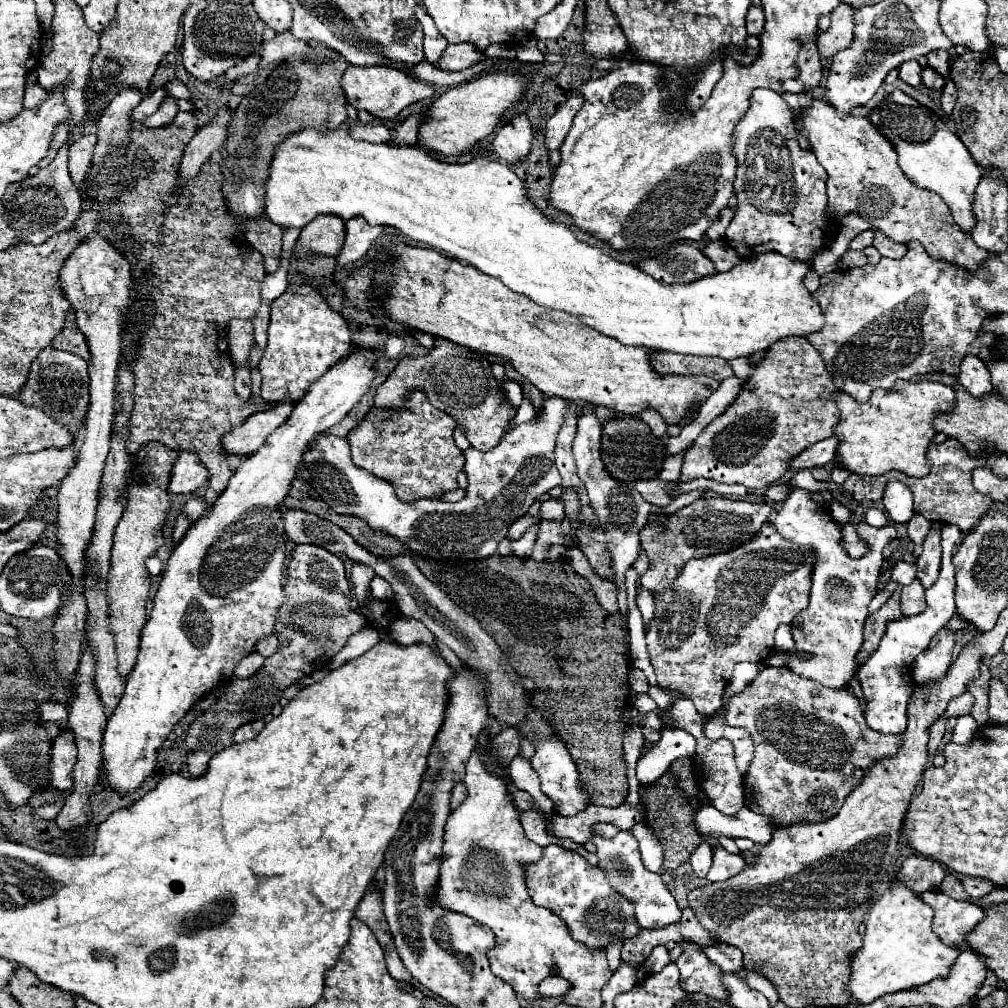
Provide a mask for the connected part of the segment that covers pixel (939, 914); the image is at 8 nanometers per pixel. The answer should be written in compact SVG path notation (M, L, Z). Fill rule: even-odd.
M941 891L921 893L921 899L929 903L935 911L933 917L933 933L947 947L965 947L967 935L983 921L985 911L973 905L971 901L957 901Z

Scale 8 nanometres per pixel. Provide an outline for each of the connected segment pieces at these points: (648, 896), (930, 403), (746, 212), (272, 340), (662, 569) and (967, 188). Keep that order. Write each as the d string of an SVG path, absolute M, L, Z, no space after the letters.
M591 829L591 843L597 847L595 855L599 859L599 863L597 863L599 869L603 869L607 873L609 885L619 895L623 895L627 901L633 903L637 925L641 929L665 927L669 923L677 923L679 921L681 911L679 911L673 895L669 893L669 889L663 883L659 873L651 873L651 871L645 869L645 865L641 861L641 853L639 853L639 843L637 843L637 839L629 831L621 831L617 839L605 839L605 837L597 835Z
M895 381L891 389L877 389L867 403L857 403L845 393L833 395L839 407L839 423L833 427L833 437L839 439L837 463L851 473L883 475L901 471L909 477L925 477L929 463L925 451L935 435L933 417L937 411L951 411L955 393L939 381Z
M755 89L751 105L733 131L731 153L737 159L735 195L737 209L725 241L741 257L777 251L785 257L807 261L813 249L821 249L829 231L825 217L827 173L813 151L801 149L793 113L783 97L771 89Z
M289 285L271 307L269 341L259 363L263 377L261 397L271 403L277 403L287 395L293 401L299 401L307 387L347 353L351 353L351 331L343 317L335 313L315 289L307 285Z
M701 497L695 503L679 509L677 513L665 515L665 525L647 523L641 529L641 547L649 557L649 569L639 579L639 583L651 593L661 593L673 587L687 561L727 553L741 547L743 543L747 543L747 539L753 539L761 531L763 523L769 521L771 513L773 509L767 503L733 501L725 497Z
M897 89L871 111L869 119L887 135L887 139L891 139L891 143L895 143L903 171L907 171L907 175L911 175L911 179L915 179L919 187L935 191L951 209L955 223L965 233L971 233L971 229L977 225L977 217L973 211L975 187L979 185L983 173L963 141L941 121L937 113Z

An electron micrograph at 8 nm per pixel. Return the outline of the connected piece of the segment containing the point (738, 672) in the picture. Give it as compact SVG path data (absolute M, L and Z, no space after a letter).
M739 663L739 665L735 665L731 683L727 685L725 695L723 695L723 703L727 705L727 699L731 699L733 695L741 693L759 675L759 671L763 671L761 663Z

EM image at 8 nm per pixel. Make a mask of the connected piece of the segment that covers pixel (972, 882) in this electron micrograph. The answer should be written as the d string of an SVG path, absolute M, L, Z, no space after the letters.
M963 877L961 883L963 883L963 889L971 895L971 899L979 899L993 889L991 883L987 883L985 879L975 879L975 877Z

